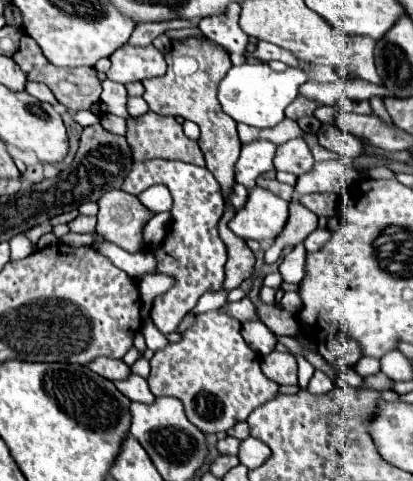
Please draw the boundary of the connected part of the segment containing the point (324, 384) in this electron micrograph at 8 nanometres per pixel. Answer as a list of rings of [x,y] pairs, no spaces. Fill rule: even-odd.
[[[314,370],[314,376],[312,376],[310,384],[308,384],[308,392],[312,392],[312,394],[326,394],[332,388],[334,388],[334,380],[330,376],[326,376],[324,372]]]

